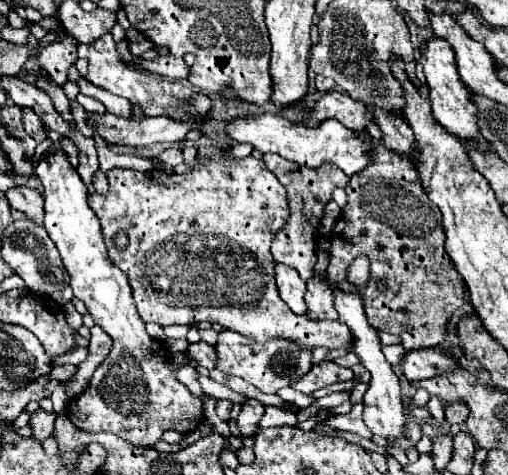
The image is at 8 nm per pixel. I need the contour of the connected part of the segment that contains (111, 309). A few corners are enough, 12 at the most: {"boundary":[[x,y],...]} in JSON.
{"boundary":[[67,153],[41,155],[43,227],[113,349],[69,401],[83,431],[137,447],[195,431],[173,377],[109,261]]}

